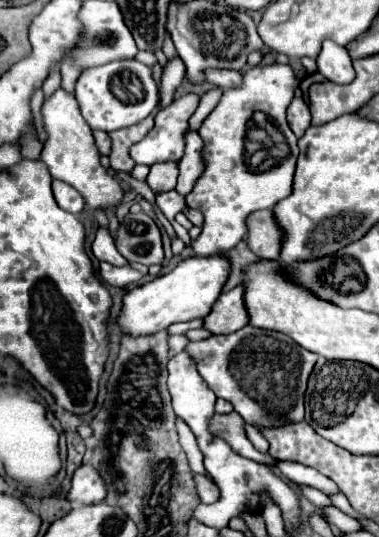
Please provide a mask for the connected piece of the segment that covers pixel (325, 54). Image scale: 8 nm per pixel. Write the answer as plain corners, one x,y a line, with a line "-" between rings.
333,40
323,42
323,48
317,56
317,72
335,84
349,84
355,78
347,48
335,44

